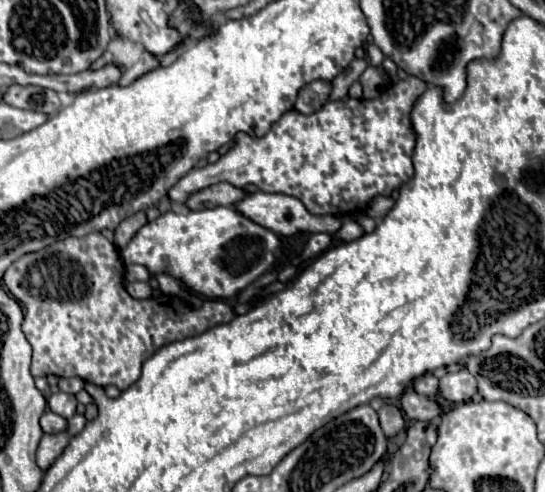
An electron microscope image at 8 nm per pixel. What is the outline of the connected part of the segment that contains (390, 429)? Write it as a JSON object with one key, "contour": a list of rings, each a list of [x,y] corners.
{"contour":[[[383,404],[379,408],[379,422],[381,422],[381,428],[383,428],[383,432],[385,432],[387,438],[395,436],[405,426],[403,412],[395,404]]]}

